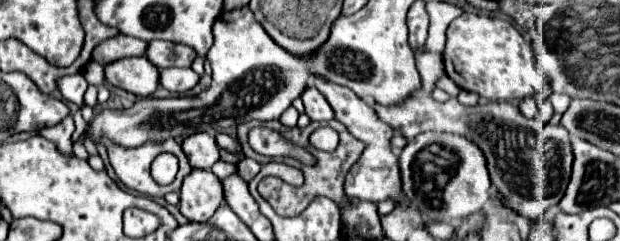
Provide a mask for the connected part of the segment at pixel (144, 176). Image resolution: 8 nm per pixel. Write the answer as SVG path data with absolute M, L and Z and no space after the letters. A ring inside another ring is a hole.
M166 140L166 142L162 142L162 144L142 144L142 146L138 146L138 148L118 148L116 144L108 144L108 156L110 156L110 164L112 164L112 168L114 168L114 172L116 172L116 176L118 176L118 180L120 180L122 184L126 184L128 188L132 188L132 190L136 190L136 192L140 192L140 194L152 196L152 198L156 198L156 196L166 196L168 192L180 192L180 184L182 184L184 176L188 176L188 174L192 172L192 166L190 166L186 154L182 152L182 146L180 146L176 140ZM160 152L172 152L172 154L176 154L178 160L180 160L180 170L178 170L178 174L176 174L176 180L174 180L172 184L166 184L166 186L156 184L156 182L152 180L152 176L150 176L150 164L152 164L152 160L154 160Z

